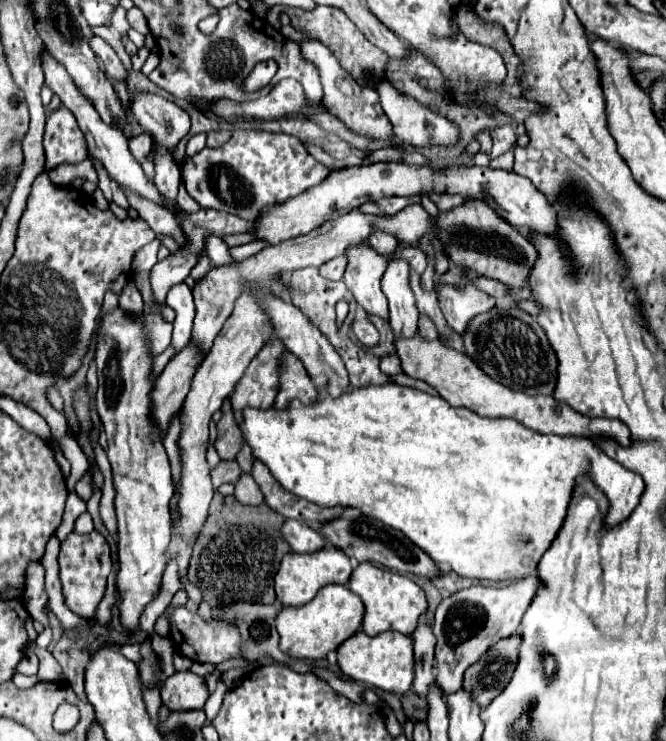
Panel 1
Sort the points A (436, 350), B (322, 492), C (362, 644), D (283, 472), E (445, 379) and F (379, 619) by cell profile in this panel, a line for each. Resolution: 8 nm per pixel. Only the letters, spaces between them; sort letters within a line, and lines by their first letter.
A E
B D
C
F

